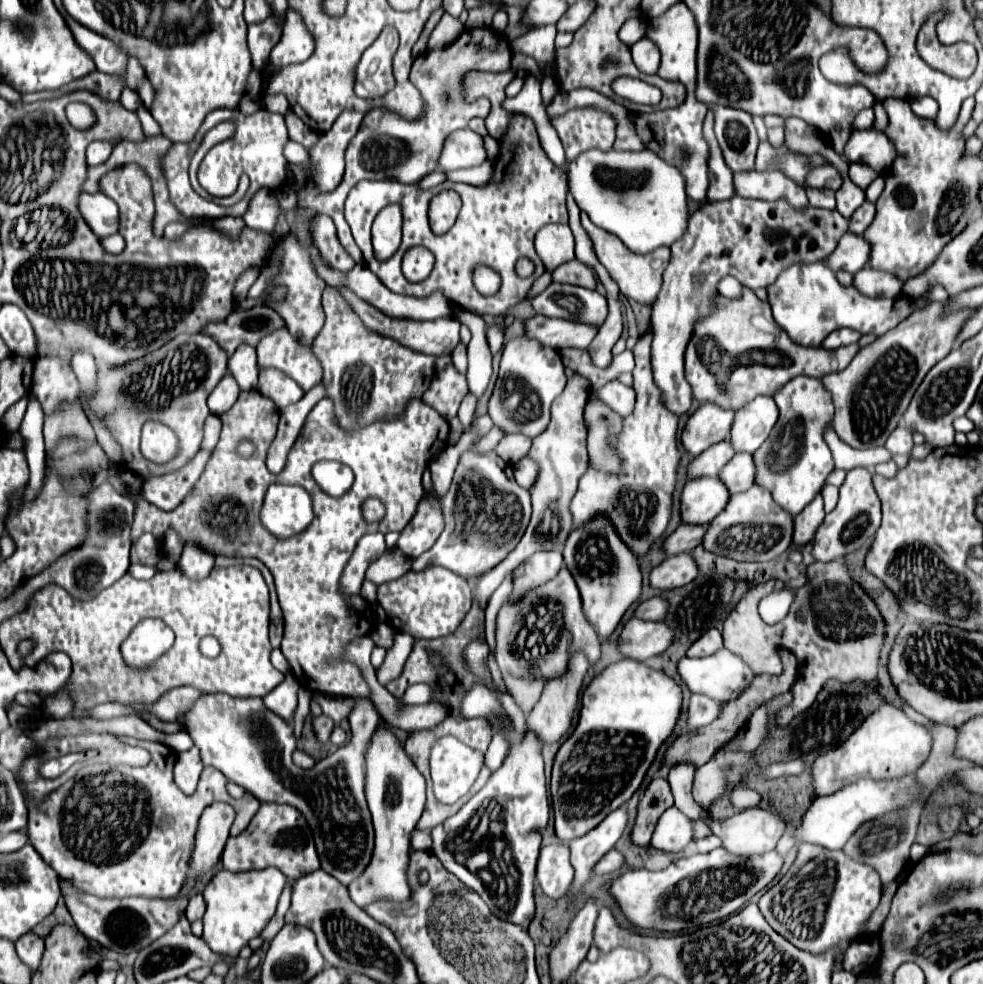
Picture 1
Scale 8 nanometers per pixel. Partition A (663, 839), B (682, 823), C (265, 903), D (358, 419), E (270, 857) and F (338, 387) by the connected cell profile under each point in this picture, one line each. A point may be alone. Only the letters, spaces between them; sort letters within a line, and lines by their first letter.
A B
C
D F
E

